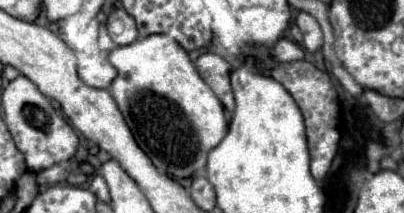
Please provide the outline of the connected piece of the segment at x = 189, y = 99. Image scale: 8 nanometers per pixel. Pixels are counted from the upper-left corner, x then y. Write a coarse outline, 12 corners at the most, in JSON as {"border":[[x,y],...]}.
{"border":[[168,34],[110,52],[112,96],[170,178],[226,136],[222,102]]}

